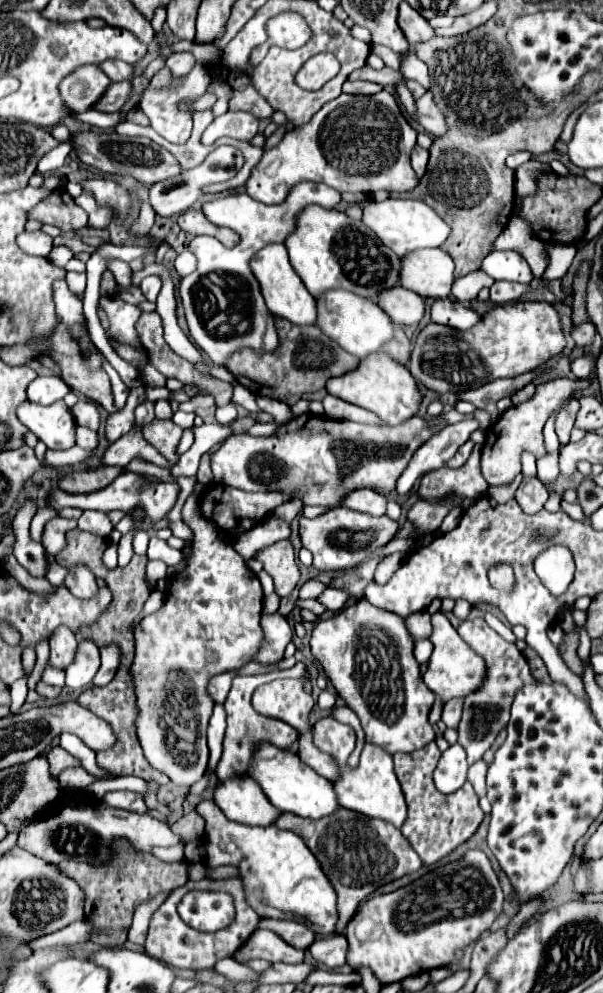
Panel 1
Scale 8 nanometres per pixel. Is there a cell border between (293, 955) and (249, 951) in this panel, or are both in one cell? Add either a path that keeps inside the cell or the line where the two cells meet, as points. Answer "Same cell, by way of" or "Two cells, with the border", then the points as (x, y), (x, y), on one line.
Same cell, by way of (270, 942)

